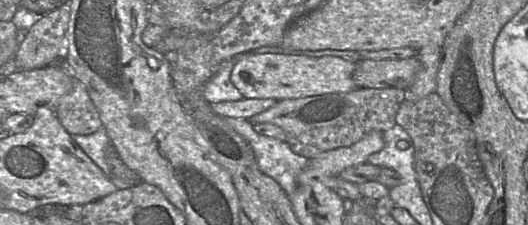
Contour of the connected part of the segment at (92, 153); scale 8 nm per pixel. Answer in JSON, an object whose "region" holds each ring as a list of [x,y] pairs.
{"region":[[[104,127],[100,128],[98,131],[90,135],[71,136],[80,146],[80,148],[85,152],[85,154],[119,189],[127,189],[132,187],[130,184],[127,184],[114,176],[107,164],[105,158],[105,149],[109,144],[111,144],[111,140]]]}

